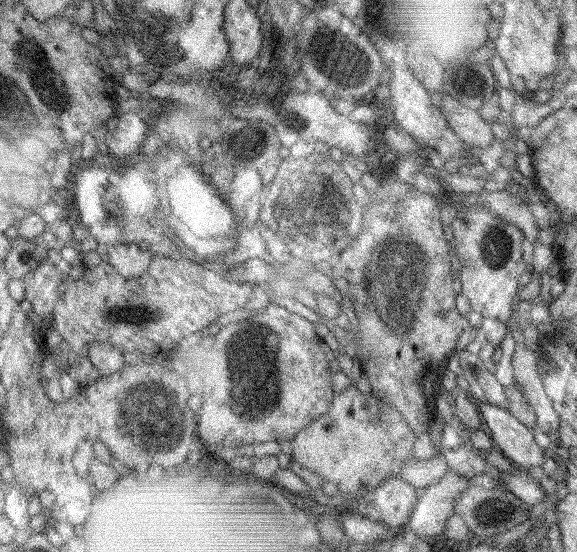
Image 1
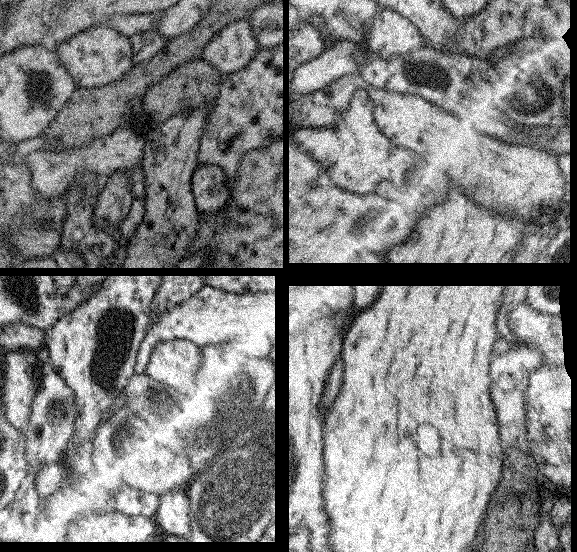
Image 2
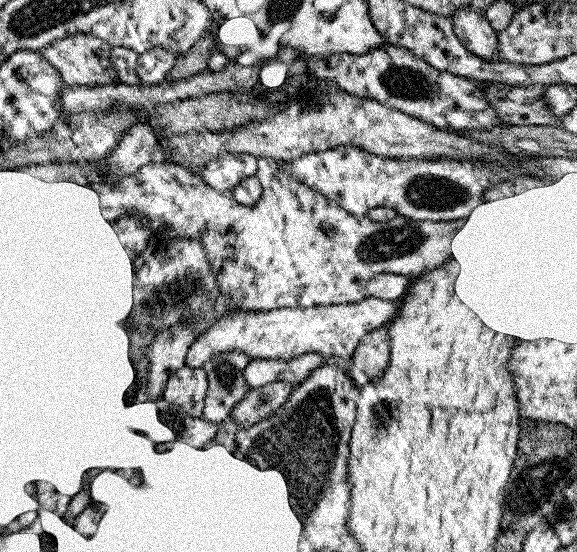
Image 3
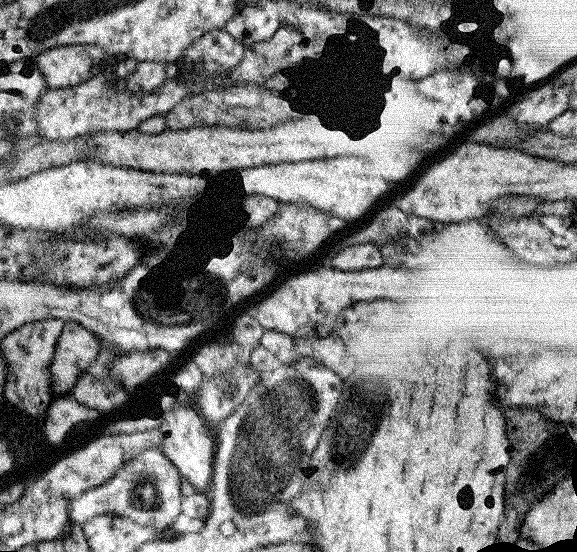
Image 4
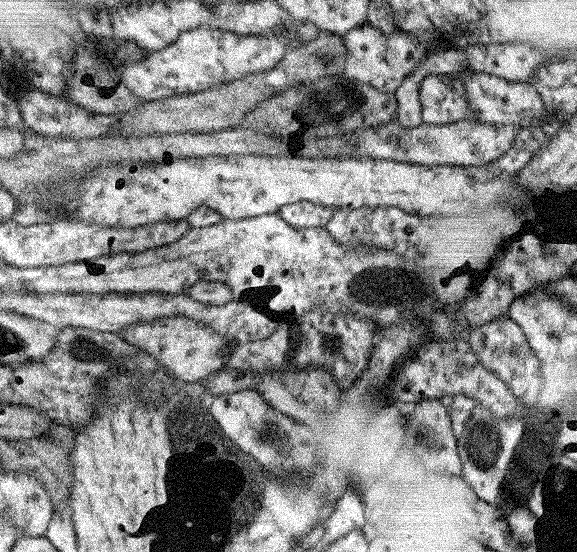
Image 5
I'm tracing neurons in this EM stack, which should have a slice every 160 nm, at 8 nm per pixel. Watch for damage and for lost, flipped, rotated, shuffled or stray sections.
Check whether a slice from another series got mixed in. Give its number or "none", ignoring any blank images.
1

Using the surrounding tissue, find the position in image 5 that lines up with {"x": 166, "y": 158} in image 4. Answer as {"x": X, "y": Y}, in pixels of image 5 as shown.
{"x": 411, "y": 153}

